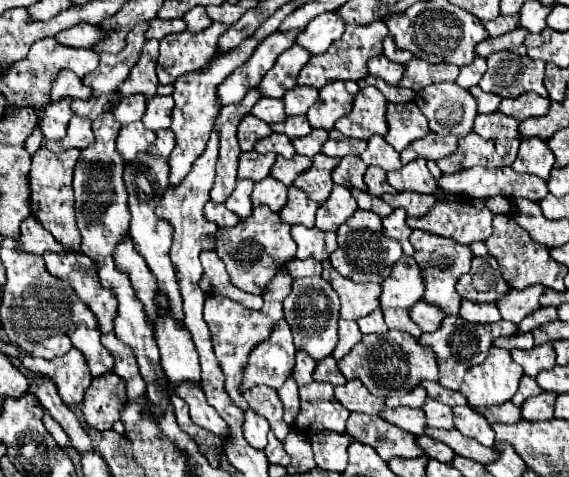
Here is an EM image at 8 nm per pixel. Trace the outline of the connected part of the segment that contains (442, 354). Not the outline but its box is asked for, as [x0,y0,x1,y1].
[420,315,516,391]

